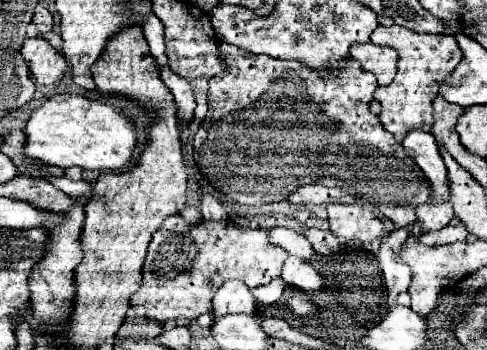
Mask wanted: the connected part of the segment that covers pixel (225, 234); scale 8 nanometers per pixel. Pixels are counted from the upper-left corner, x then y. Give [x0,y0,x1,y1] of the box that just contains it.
[130,214,288,326]

